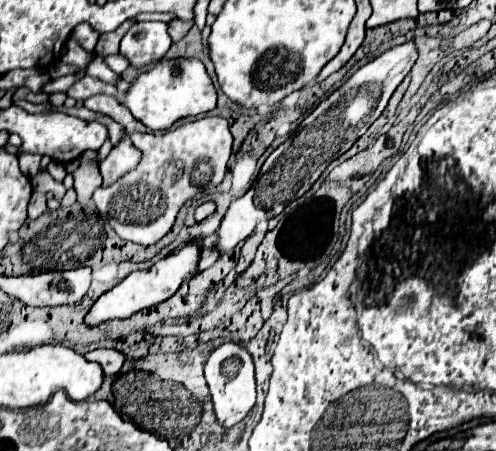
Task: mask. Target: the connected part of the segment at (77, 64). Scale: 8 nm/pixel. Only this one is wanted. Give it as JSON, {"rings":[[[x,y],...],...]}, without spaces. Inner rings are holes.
{"rings":[[[68,40],[66,42],[66,52],[62,54],[62,62],[68,64],[68,66],[72,66],[72,68],[86,70],[88,62],[92,62],[94,56],[96,56],[96,52],[86,52],[74,40]]]}

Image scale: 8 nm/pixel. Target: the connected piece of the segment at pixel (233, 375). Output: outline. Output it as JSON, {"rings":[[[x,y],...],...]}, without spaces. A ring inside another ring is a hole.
{"rings":[[[234,342],[222,344],[220,348],[216,348],[210,354],[210,358],[204,366],[204,374],[206,374],[206,382],[210,386],[210,396],[214,402],[214,412],[216,412],[218,424],[224,428],[232,428],[234,424],[244,420],[244,416],[256,404],[256,380],[254,380],[254,364],[252,364],[250,354]]]}

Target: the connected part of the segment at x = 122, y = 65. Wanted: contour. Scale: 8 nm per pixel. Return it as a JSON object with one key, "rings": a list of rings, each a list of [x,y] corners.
{"rings":[[[112,54],[112,56],[106,56],[104,58],[104,62],[114,70],[114,72],[118,72],[118,74],[122,74],[126,68],[128,68],[128,62],[126,62],[126,58],[122,58],[120,54]]]}

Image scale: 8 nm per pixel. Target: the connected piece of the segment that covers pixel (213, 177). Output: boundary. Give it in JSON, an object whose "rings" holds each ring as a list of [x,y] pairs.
{"rings":[[[206,116],[198,118],[194,122],[186,122],[178,128],[170,128],[164,132],[132,132],[130,134],[132,142],[136,148],[142,150],[142,162],[130,170],[126,176],[122,176],[118,182],[114,182],[108,188],[98,188],[94,192],[94,202],[100,212],[100,216],[112,226],[112,230],[122,238],[130,240],[136,244],[156,244],[162,236],[166,236],[180,212],[180,208],[192,200],[196,194],[204,190],[216,188],[224,174],[226,174],[226,164],[232,154],[232,134],[228,130],[228,122],[220,116]]]}

